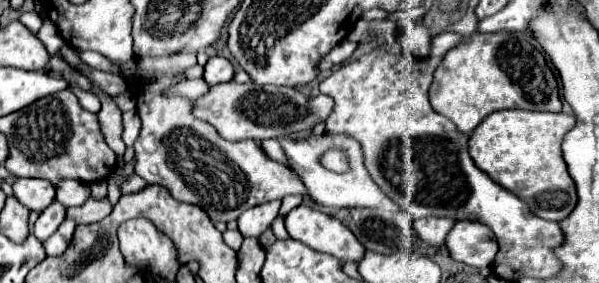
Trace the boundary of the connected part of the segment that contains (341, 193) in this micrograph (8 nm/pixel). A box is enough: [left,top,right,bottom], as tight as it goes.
[261,134,402,212]

